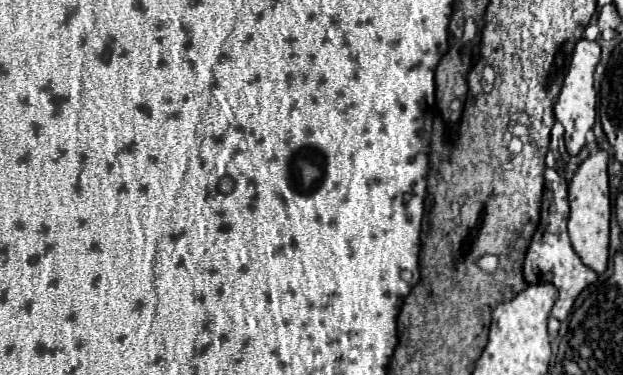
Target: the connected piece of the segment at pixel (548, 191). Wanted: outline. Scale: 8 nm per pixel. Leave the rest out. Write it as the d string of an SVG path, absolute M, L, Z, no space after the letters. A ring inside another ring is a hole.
M555 169L545 171L545 189L543 189L543 205L541 205L541 223L531 239L527 249L527 257L523 263L523 277L527 283L553 283L559 291L557 303L551 311L553 317L563 321L571 305L575 303L577 295L597 279L597 273L587 267L581 257L573 251L569 235L567 235L567 217L569 217L569 199L567 199L567 181L557 175Z

